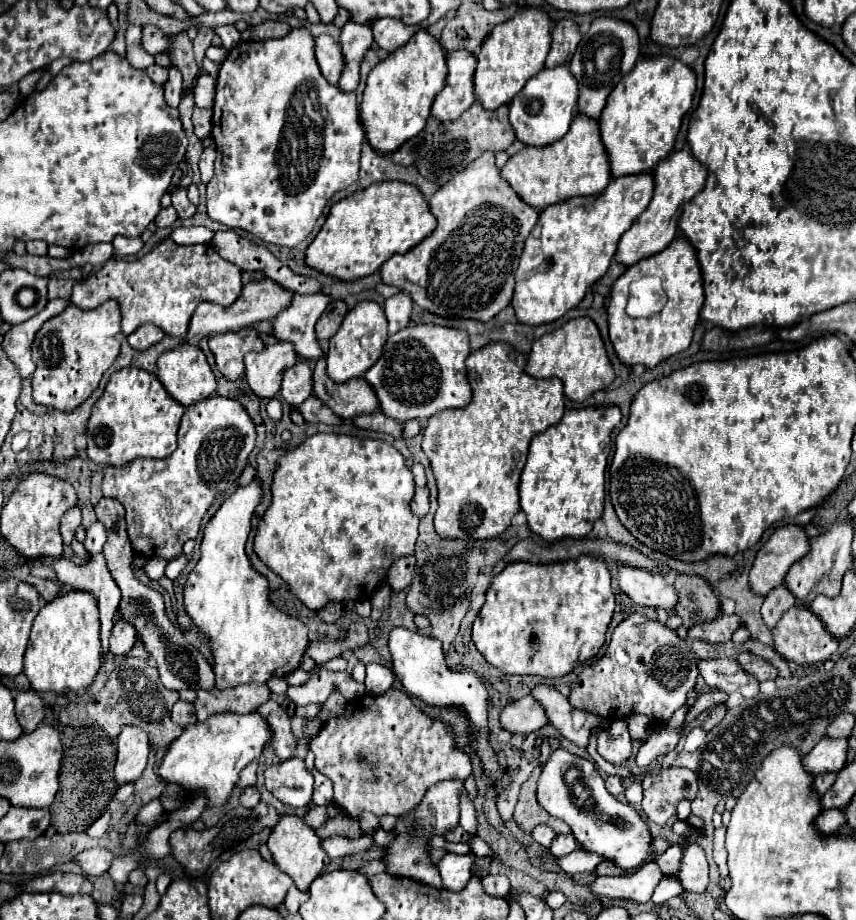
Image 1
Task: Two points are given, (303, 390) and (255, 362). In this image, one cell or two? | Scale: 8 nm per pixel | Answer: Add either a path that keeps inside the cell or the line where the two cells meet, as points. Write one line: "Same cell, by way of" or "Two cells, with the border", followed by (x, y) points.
Two cells, with the border (279, 394), (284, 373), (288, 369), (290, 369), (290, 367), (293, 367), (297, 362)

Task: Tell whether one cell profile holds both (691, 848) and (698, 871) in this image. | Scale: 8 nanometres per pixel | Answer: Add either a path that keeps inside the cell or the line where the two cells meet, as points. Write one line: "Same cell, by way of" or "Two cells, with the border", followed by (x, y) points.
Same cell, by way of (693, 860)

